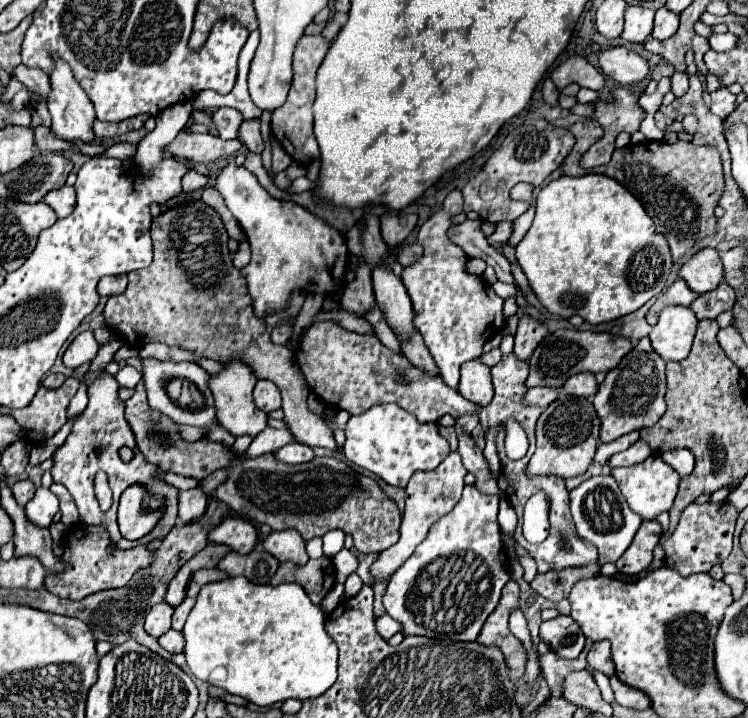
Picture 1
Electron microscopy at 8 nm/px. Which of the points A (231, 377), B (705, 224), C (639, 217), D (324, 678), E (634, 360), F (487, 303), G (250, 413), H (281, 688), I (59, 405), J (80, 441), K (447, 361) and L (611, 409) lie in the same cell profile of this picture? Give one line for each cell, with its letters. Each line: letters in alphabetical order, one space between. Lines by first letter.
A G
B
C
D H
E L
F K
I
J

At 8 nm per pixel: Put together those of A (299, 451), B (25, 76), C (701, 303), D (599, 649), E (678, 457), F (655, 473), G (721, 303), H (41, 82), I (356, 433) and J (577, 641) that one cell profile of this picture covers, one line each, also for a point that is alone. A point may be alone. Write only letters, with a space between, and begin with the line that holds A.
A
B H
C G
D
E
F
I
J

